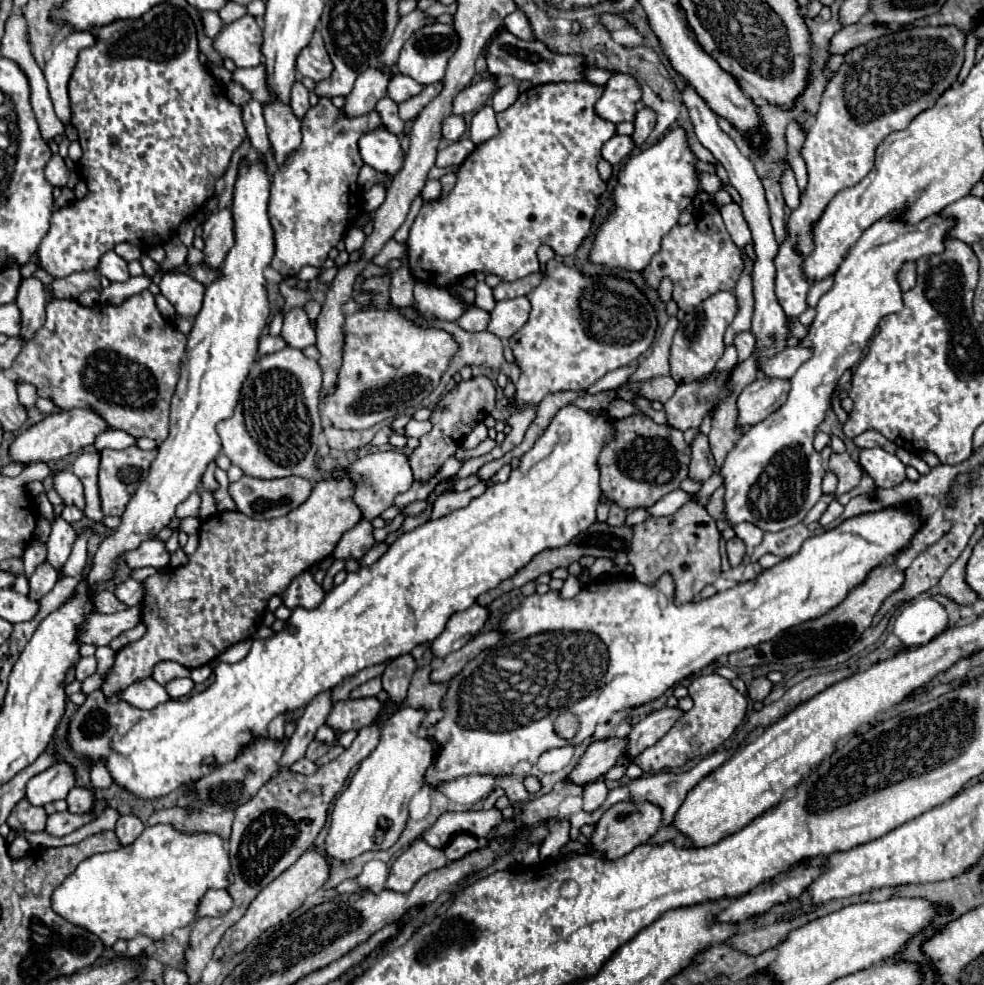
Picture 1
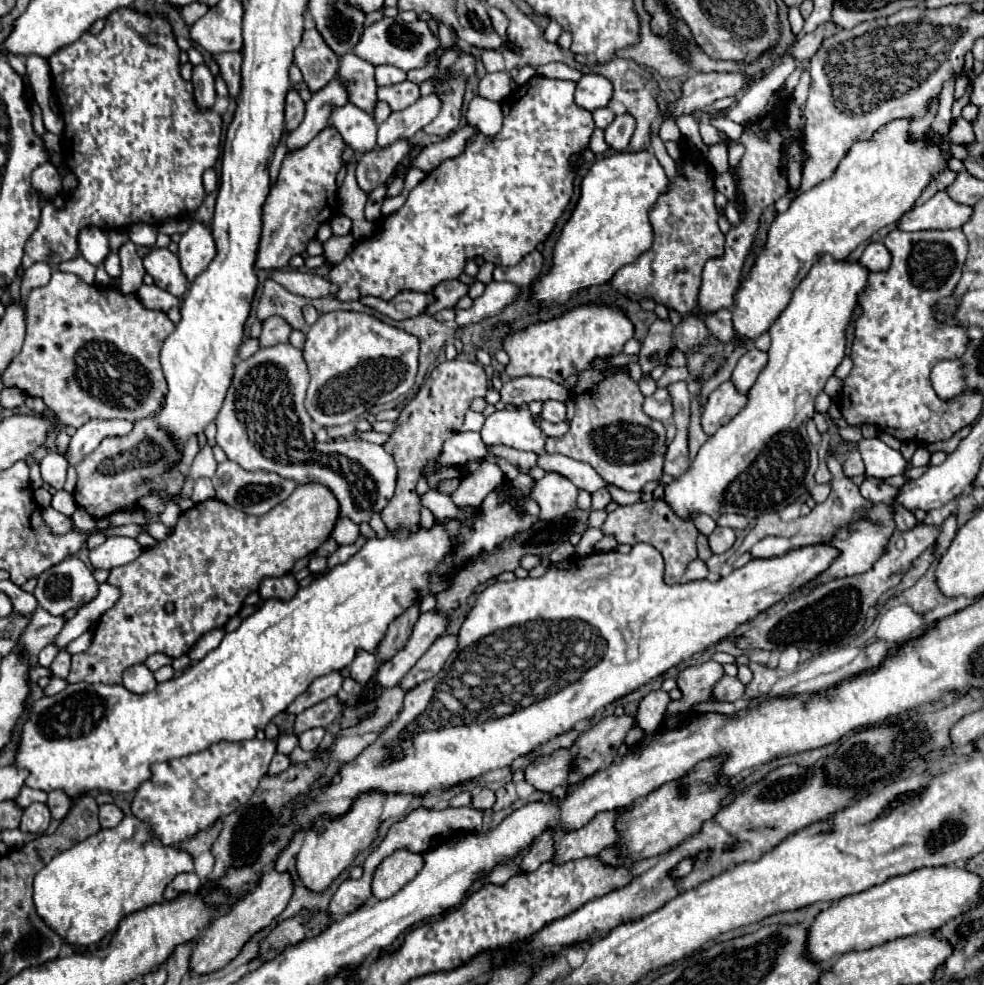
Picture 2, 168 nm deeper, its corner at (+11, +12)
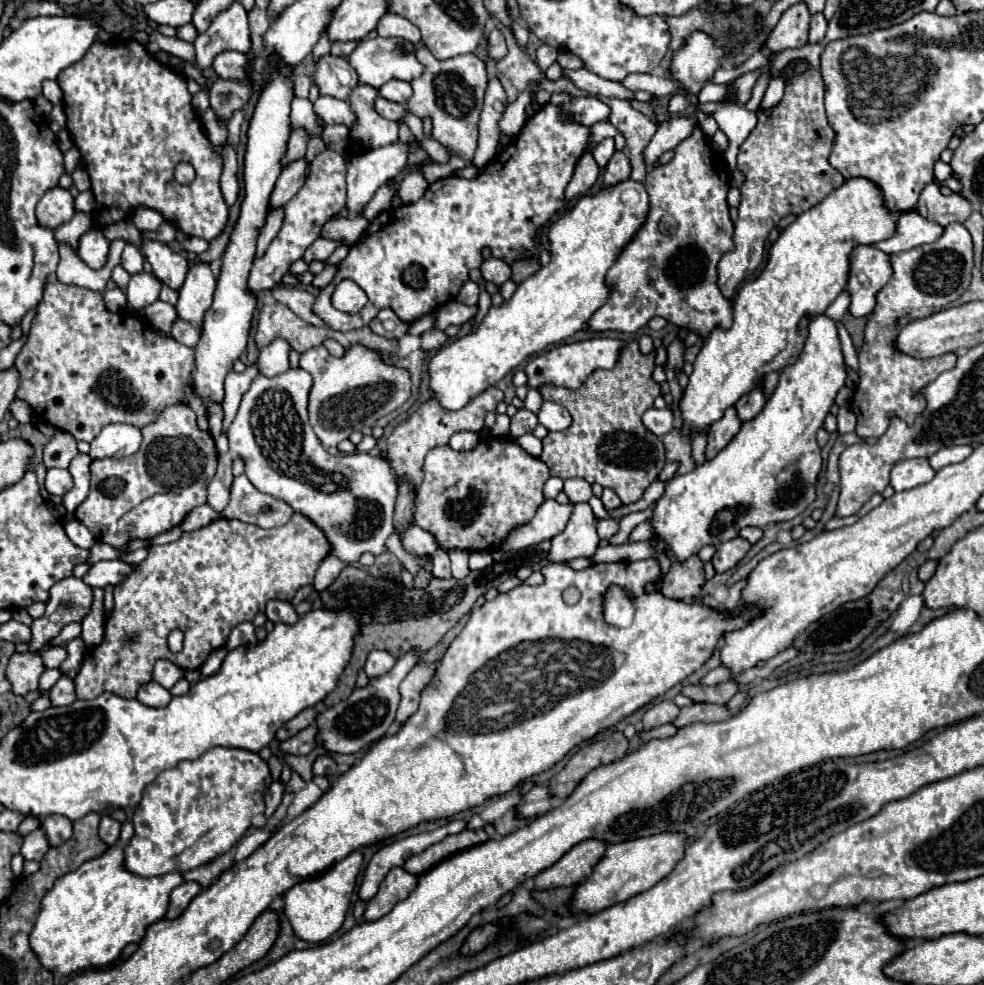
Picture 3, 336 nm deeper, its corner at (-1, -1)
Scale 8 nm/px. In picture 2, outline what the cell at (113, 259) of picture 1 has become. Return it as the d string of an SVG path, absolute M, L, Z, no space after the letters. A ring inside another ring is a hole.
M97 226L81 228L77 236L77 246L79 246L79 254L95 266L101 264L105 256L111 252L109 242L107 242L107 232Z

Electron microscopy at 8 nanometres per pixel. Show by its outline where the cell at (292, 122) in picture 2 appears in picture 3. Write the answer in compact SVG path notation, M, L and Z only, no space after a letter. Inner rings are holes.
M303 127L293 129L293 133L289 137L289 143L287 143L287 153L283 157L283 165L303 157L305 151L307 151L307 143L309 143L309 133Z

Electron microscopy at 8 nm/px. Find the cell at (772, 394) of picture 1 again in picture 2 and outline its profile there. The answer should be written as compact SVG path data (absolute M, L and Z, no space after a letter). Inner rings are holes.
M723 382L711 392L711 400L705 404L701 426L705 434L715 434L721 426L725 426L741 408L743 402L747 402L745 394L739 394L731 382Z

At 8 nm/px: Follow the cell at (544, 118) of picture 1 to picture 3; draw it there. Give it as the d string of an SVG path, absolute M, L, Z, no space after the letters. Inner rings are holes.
M553 103L543 105L535 115L531 115L525 121L521 133L515 137L513 151L511 151L511 145L501 149L485 165L485 169L479 171L479 175L475 179L463 179L463 177L455 177L455 175L439 179L433 185L429 185L429 189L417 203L401 205L397 209L391 207L385 213L381 213L379 217L375 217L369 223L365 235L355 245L351 245L349 255L341 261L339 271L333 279L333 285L329 283L317 295L313 311L329 327L333 327L337 331L349 331L349 329L369 325L369 321L383 307L391 307L399 315L399 319L413 323L421 315L431 313L437 307L441 307L457 297L463 283L469 281L469 271L477 269L481 265L483 247L489 247L491 255L495 259L505 261L507 265L515 263L515 259L519 259L519 255L527 255L527 251L531 251L531 255L535 255L535 259L539 259L537 247L541 245L541 231L549 223L549 219L559 209L565 207L567 183L573 177L575 163L587 151L589 141L591 141L589 127L575 123L575 119L571 119L571 115L563 115L559 105L553 105ZM411 265L419 265L425 271L425 283L419 289L415 289L403 281L403 271L409 269ZM343 279L355 281L367 293L367 299L369 299L367 305L355 315L341 313L331 305L331 293Z

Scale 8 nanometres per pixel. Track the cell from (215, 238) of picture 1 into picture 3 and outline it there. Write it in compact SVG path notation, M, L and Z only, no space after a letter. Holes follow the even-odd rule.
M205 261L193 263L179 291L179 301L175 305L179 319L199 327L205 311L213 303L215 287L217 287L217 277L211 271L211 265Z

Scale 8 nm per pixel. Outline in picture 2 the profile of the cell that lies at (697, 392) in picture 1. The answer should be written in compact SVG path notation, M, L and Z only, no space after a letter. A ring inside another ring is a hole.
M659 388L655 390L651 396L645 398L643 402L643 412L663 424L671 422L673 418L673 404L671 404L671 398L669 398L669 392L665 388Z

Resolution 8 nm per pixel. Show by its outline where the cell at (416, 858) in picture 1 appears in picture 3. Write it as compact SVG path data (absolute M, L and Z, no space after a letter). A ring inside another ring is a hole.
M393 867L383 879L379 893L367 903L365 921L375 921L387 915L391 907L395 907L395 903L403 901L415 889L415 883L417 883L417 875L411 875L403 867Z

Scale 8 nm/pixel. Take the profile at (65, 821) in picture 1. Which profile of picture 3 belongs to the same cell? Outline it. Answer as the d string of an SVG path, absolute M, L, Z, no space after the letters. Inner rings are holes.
M37 827L35 831L31 831L25 841L23 841L23 847L21 847L21 855L25 859L35 859L35 861L41 861L43 855L47 853L49 849L49 839L47 839L47 833L43 831L43 827Z

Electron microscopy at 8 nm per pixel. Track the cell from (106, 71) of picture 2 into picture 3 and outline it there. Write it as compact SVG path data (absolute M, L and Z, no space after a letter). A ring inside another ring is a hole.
M97 39L81 61L59 73L57 83L63 89L67 129L73 143L81 151L83 169L91 177L91 191L95 195L95 211L91 211L91 217L97 229L129 219L137 207L149 207L159 211L165 221L173 221L187 237L211 241L223 231L227 223L227 205L219 191L223 159L201 129L199 115L191 105L191 93L187 91L185 77L159 63L135 39L119 41L115 45ZM179 161L187 161L195 167L197 177L191 185L177 183L175 187L173 167Z

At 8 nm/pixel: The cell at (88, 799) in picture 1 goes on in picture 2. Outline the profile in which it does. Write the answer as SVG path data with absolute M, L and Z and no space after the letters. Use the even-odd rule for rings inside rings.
M55 790L55 794L49 794L47 798L47 808L51 812L51 818L61 820L67 816L67 810L71 808L71 800L67 798L67 794L59 794L59 790Z

